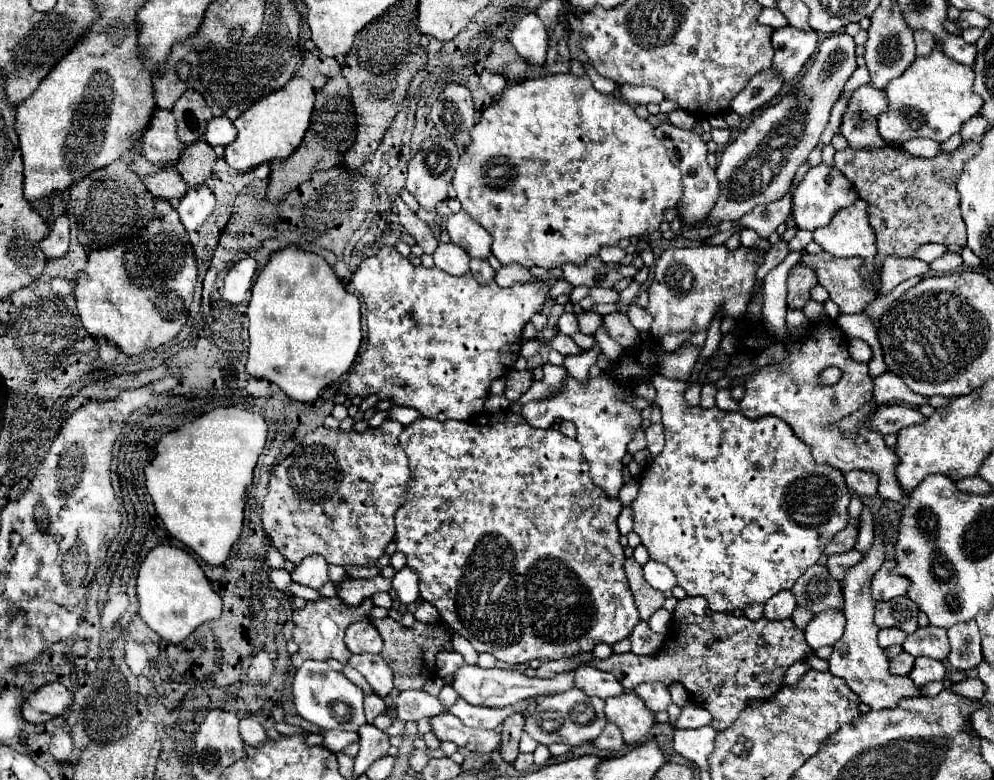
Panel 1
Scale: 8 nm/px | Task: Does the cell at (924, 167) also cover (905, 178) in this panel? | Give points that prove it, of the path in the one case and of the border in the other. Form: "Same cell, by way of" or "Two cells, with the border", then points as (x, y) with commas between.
Same cell, by way of (910, 170)

